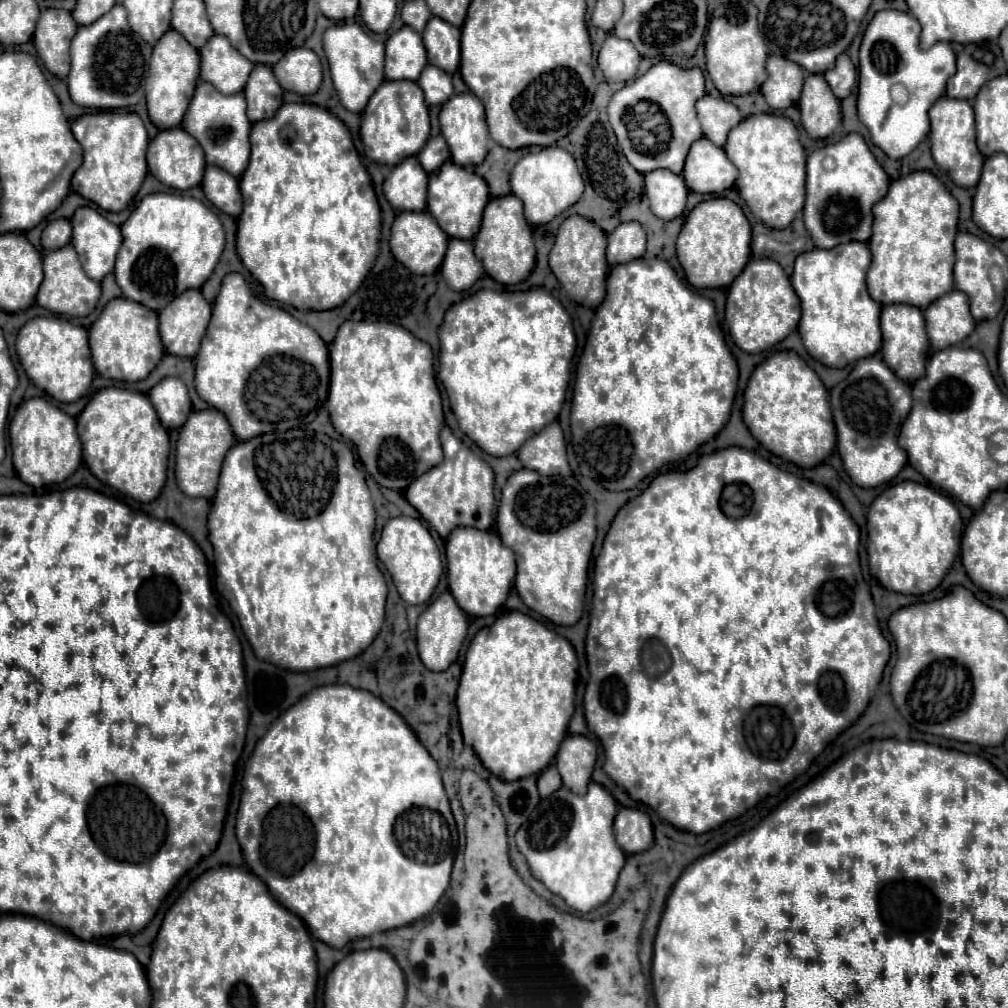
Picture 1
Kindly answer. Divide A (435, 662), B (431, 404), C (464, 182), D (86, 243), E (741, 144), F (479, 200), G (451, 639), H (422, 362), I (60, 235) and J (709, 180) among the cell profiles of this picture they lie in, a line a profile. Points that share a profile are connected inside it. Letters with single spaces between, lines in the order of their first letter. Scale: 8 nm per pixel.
A G
B H
C F
D
E
I
J

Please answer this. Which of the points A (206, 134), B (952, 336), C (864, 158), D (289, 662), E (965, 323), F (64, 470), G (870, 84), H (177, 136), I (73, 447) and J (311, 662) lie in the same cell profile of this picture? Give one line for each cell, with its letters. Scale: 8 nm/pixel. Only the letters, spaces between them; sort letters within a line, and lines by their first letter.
A
B E
C
D J
F I
G
H

